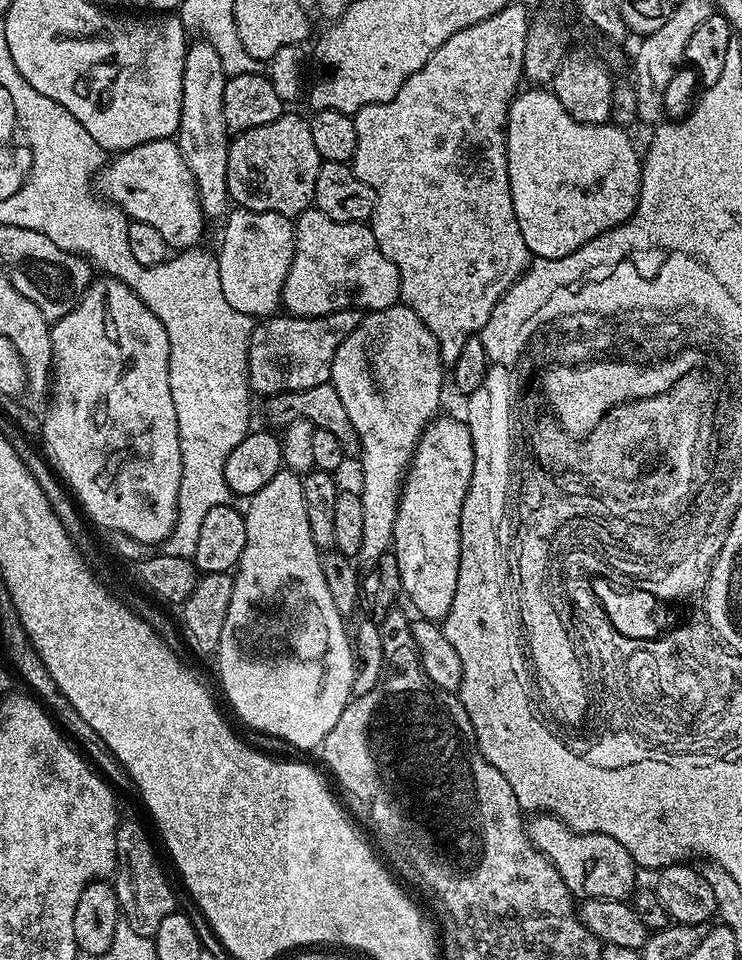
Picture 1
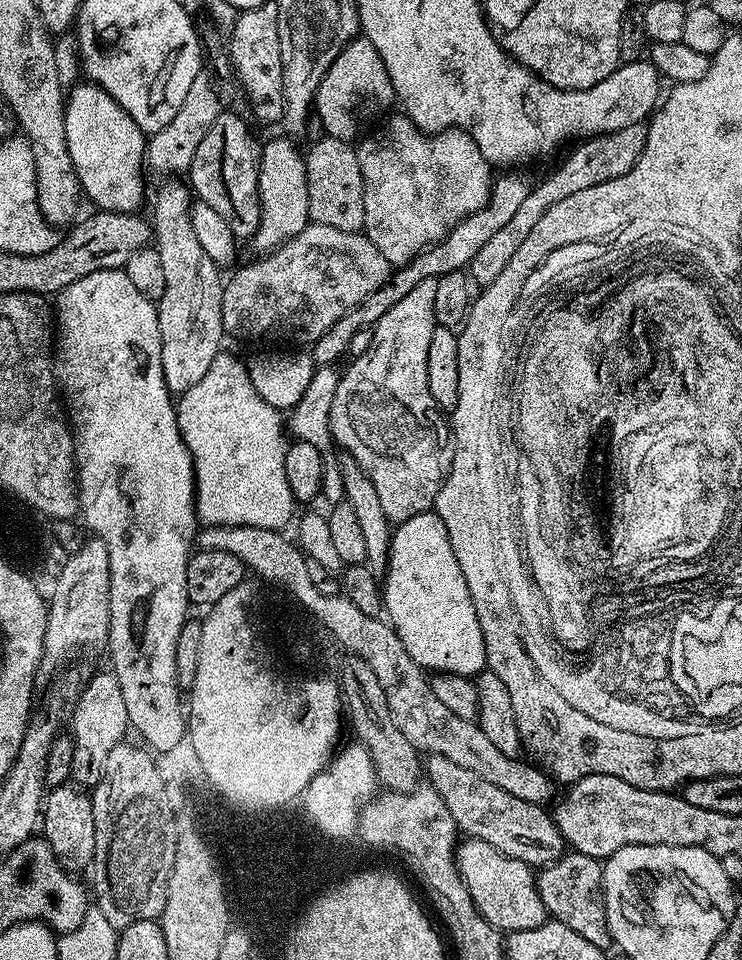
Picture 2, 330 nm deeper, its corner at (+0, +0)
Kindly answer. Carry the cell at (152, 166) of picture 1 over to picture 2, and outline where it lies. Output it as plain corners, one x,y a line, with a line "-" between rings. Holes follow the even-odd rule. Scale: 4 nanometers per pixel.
93,82
83,83
67,93
64,106
66,146
83,195
106,212
136,212
144,200
146,134
106,90

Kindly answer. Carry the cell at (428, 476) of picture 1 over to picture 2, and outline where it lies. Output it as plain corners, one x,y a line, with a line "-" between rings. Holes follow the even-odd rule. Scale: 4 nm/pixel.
435,510
414,514
414,518
406,518
395,525
390,542
388,566
382,577
382,595
387,623
392,625
402,646
406,646
406,654
414,658
419,668
432,674
453,672
469,678
485,671
488,659
482,638
482,626
478,622
478,614
474,610
474,602
466,586
462,566
458,566
458,558
454,558
450,534
446,534
446,525
442,523
442,518
438,518

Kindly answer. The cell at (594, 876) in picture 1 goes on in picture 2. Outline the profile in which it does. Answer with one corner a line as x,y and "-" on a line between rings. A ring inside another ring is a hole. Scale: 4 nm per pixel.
442,754
429,755
422,765
427,783
439,794
442,802
446,802
450,818
454,818
457,829
465,837
486,842
494,846
494,850
533,866
553,864
565,855
562,834
541,805
522,802
522,798
506,794
506,790
494,786
494,782
478,778
478,774
471,770
462,770
462,766
454,766
454,762
450,762
450,758
442,758

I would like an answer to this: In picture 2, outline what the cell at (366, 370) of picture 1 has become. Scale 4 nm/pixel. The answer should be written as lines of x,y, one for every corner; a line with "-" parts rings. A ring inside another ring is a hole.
436,279
418,282
393,309
377,317
368,349
348,369
343,369
330,406
329,428
333,441
370,474
370,482
374,482
374,490
378,490
382,501
382,510
386,510
386,518
393,522
414,518
414,514
422,514
435,505
438,490
448,477
456,453
454,433
445,413
434,402
426,378
430,337
438,327
434,314
436,284

